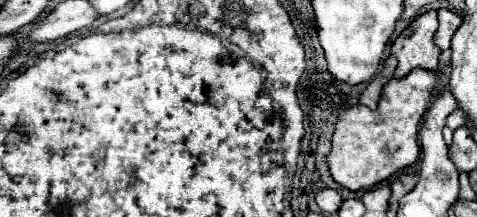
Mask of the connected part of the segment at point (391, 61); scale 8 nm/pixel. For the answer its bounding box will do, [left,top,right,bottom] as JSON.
[359,57,397,109]

